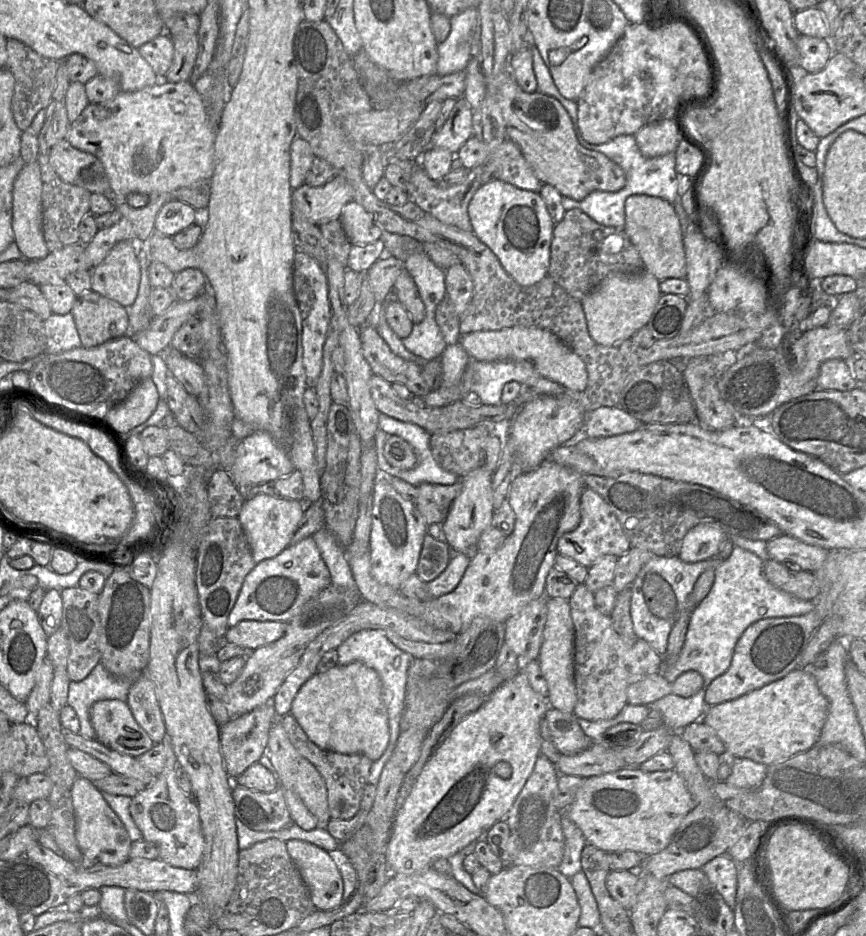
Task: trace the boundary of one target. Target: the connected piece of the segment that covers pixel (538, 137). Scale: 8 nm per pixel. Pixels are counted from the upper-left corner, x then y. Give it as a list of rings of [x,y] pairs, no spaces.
[[[511,71],[503,72],[495,79],[506,137],[520,148],[542,183],[554,186],[562,196],[574,200],[582,200],[597,190],[617,192],[625,186],[625,174],[618,164],[600,152],[584,148],[578,142],[570,116],[557,99],[538,91],[523,91]]]

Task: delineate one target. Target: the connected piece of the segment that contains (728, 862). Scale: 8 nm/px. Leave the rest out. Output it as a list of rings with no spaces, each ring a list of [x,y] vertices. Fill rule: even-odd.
[[[728,852],[704,864],[701,871],[733,910],[737,892],[737,864]]]

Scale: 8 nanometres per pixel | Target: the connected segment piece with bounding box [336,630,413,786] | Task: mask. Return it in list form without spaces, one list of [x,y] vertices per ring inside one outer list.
[[[361,630],[349,636],[336,648],[337,665],[347,665],[352,662],[362,662],[374,669],[382,682],[383,700],[386,704],[389,723],[389,742],[382,756],[373,762],[368,776],[368,784],[376,786],[383,767],[391,758],[392,752],[400,736],[400,721],[404,710],[406,694],[407,670],[413,657],[396,647],[381,630]]]

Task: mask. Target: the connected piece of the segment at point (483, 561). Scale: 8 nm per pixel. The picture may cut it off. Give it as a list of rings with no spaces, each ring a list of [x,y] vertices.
[[[549,459],[531,472],[516,473],[507,496],[515,515],[512,533],[493,553],[472,552],[468,567],[454,591],[425,602],[406,598],[397,589],[377,582],[371,573],[369,548],[365,552],[361,543],[352,541],[345,551],[361,601],[398,609],[436,629],[455,634],[465,630],[476,617],[505,622],[531,601],[546,597],[546,577],[555,567],[558,540],[579,526],[580,498],[585,488],[577,472]]]

